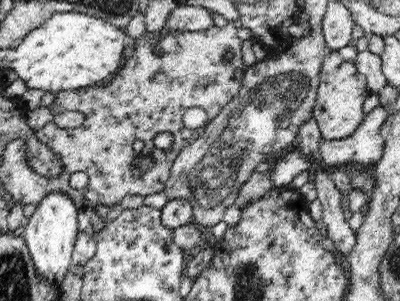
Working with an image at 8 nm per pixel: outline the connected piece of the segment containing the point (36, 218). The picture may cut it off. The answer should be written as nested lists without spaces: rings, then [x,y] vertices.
[[[51,192],[37,203],[35,212],[28,218],[23,232],[24,241],[33,259],[35,270],[49,283],[61,284],[66,274],[73,269],[71,257],[79,233],[78,210],[79,207],[65,194]]]

